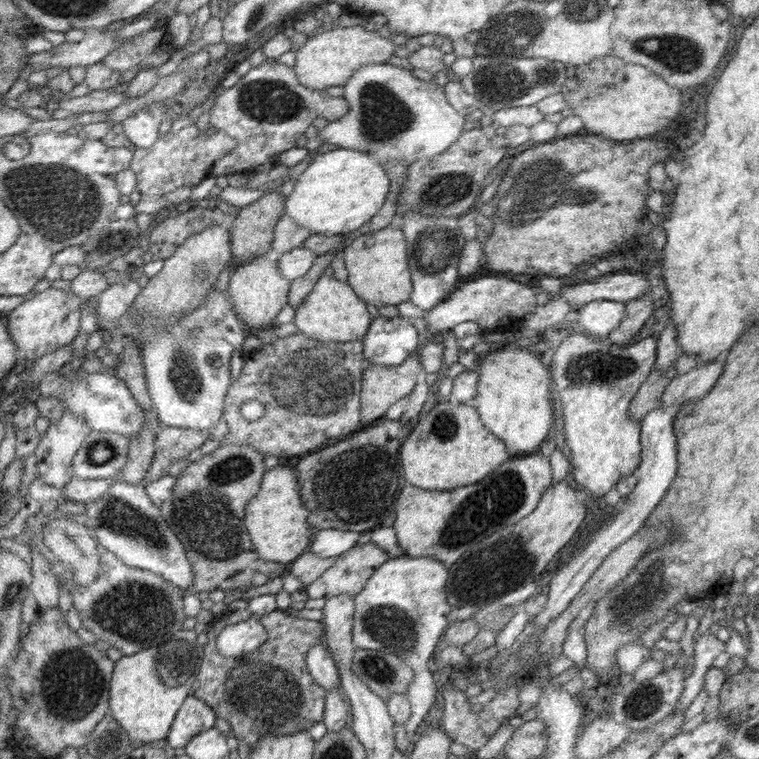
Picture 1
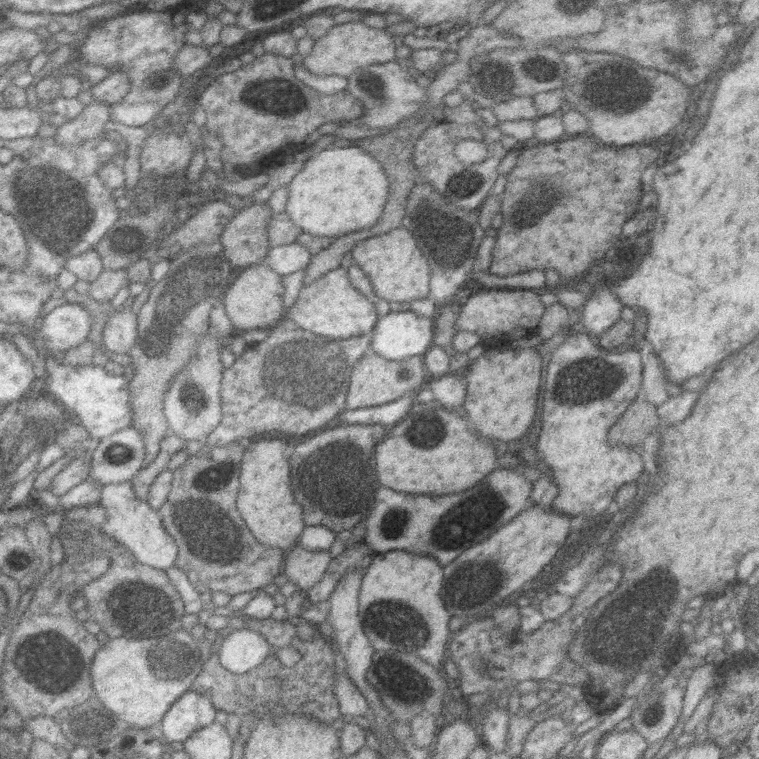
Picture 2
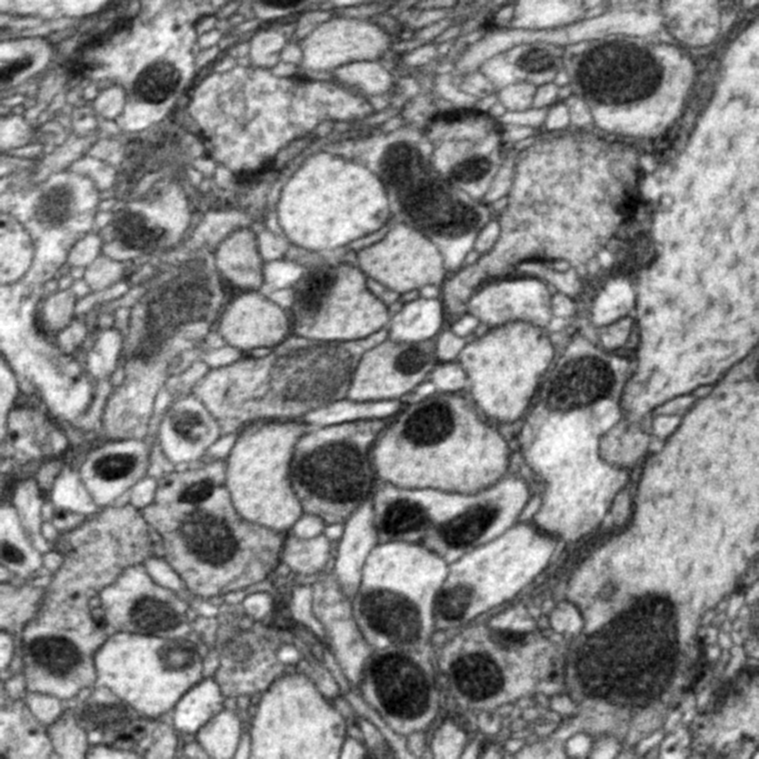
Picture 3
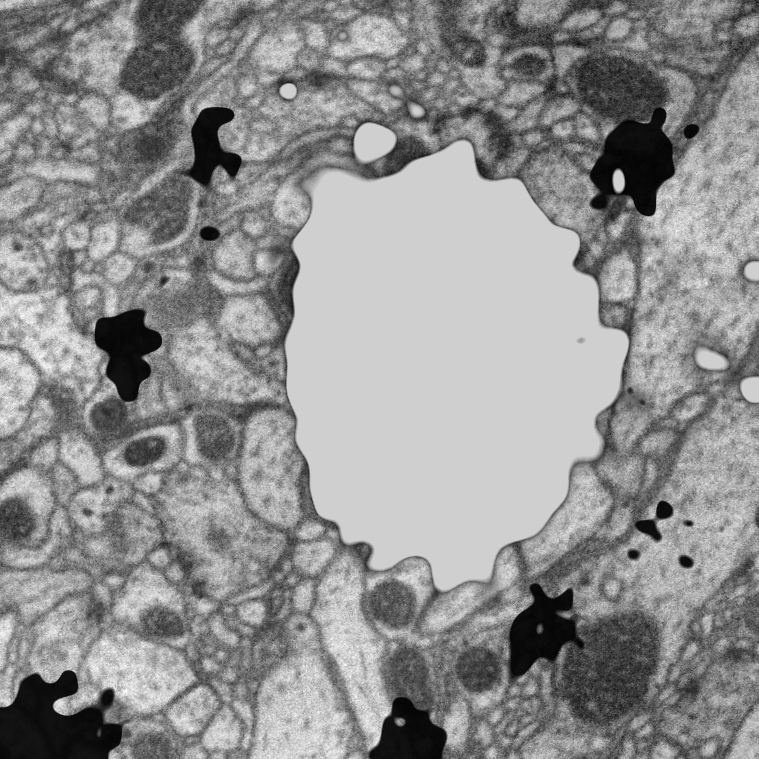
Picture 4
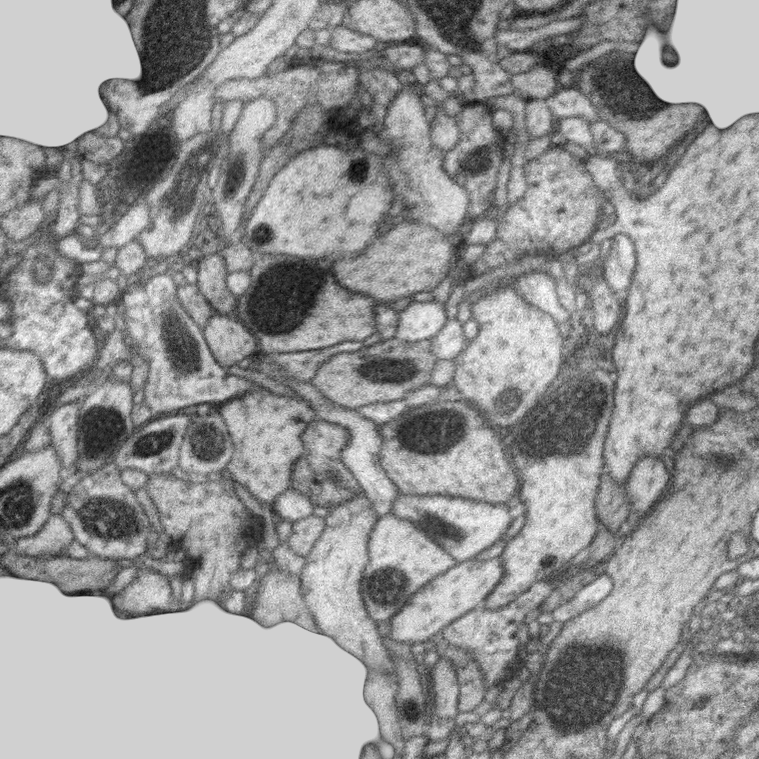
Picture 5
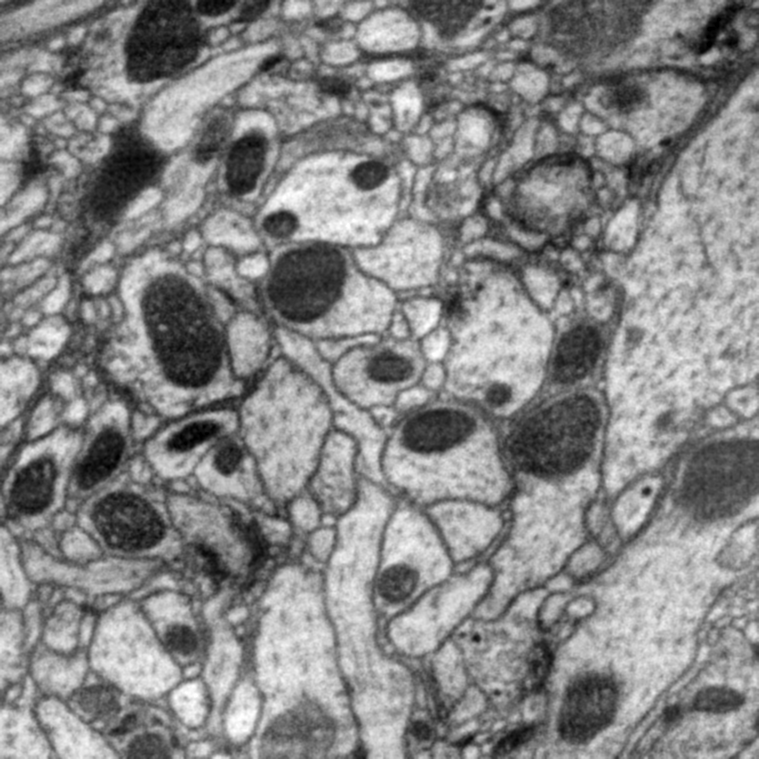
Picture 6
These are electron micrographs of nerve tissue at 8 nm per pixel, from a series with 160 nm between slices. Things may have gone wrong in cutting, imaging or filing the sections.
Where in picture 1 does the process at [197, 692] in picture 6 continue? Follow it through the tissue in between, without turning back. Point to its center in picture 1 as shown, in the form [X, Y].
[192, 718]

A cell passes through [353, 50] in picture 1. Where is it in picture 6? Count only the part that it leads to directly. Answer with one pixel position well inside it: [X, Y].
[391, 31]

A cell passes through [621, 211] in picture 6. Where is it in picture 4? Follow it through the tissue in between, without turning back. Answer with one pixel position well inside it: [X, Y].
[615, 282]

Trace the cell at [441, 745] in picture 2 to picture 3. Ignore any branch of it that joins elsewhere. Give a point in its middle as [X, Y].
[448, 744]

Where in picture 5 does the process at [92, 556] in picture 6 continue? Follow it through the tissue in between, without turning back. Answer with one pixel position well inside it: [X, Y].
[55, 535]

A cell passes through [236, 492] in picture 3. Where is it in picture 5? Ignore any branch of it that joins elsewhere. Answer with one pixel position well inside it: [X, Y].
[264, 421]

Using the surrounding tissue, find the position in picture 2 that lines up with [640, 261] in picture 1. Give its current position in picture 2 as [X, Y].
[631, 267]

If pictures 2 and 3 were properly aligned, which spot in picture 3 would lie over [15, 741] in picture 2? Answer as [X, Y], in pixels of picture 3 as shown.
[27, 734]

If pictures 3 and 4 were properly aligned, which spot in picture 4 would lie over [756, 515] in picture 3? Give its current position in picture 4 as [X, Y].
[758, 517]

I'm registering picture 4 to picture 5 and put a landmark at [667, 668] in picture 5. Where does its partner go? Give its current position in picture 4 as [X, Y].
[683, 667]

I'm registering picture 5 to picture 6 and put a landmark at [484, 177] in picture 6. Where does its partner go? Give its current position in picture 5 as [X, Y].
[490, 171]

